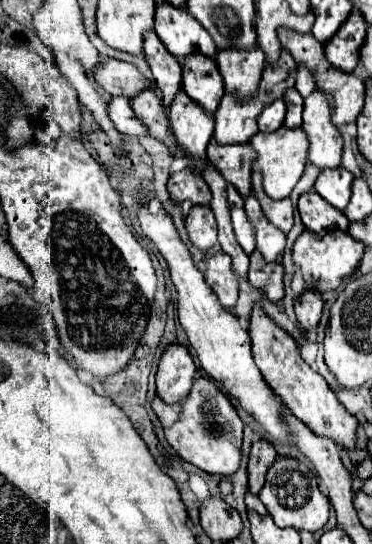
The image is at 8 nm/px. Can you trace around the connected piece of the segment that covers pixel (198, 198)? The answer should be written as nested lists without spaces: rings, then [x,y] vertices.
[[[188,165],[182,171],[170,175],[168,191],[178,203],[190,199],[194,205],[210,205],[212,199],[210,187],[202,179],[202,175],[192,175],[192,171],[188,171]]]

